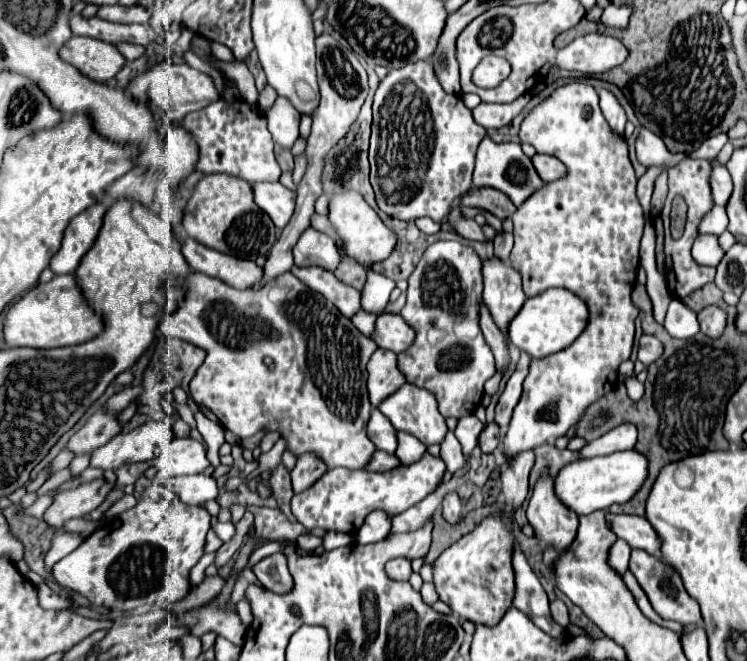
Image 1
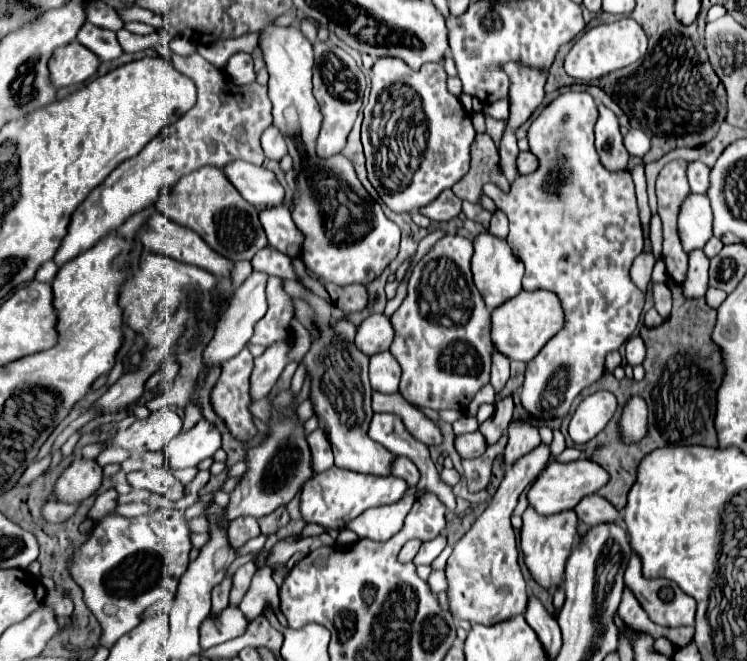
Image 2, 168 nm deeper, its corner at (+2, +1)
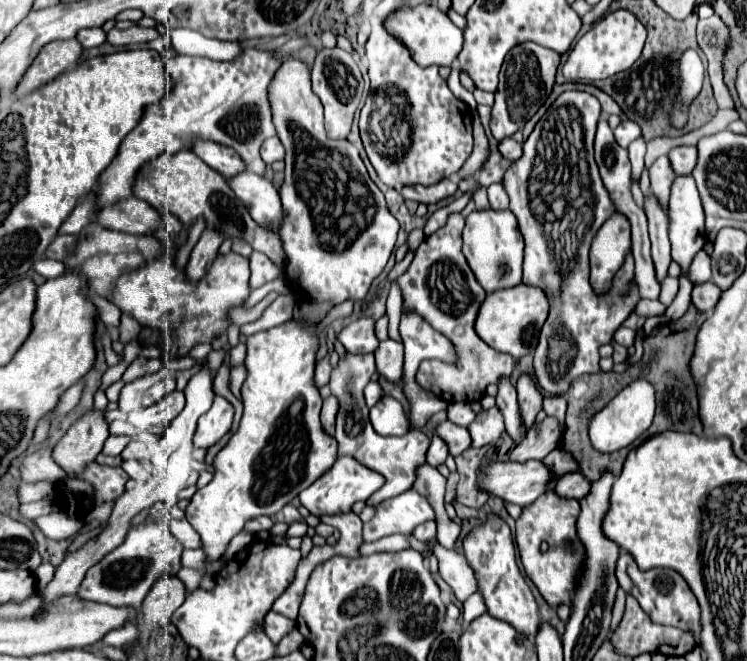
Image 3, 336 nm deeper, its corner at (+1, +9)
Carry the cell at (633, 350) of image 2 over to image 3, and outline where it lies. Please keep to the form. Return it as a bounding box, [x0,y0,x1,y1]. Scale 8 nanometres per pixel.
[613,326,635,348]

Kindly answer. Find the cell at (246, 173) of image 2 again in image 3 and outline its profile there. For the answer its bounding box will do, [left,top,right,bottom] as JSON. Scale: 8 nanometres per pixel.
[191,142,247,178]

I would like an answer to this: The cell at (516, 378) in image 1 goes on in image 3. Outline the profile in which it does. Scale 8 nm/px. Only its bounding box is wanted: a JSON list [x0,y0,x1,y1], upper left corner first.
[469,406,505,448]

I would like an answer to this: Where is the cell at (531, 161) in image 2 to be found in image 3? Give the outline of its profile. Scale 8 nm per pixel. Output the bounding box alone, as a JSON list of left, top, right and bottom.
[499,138,523,162]

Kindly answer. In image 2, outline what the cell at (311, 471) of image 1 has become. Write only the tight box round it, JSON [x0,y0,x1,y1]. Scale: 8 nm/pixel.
[308,428,334,474]

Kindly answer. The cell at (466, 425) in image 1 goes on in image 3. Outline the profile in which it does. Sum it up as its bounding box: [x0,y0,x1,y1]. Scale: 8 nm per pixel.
[447,402,475,426]

